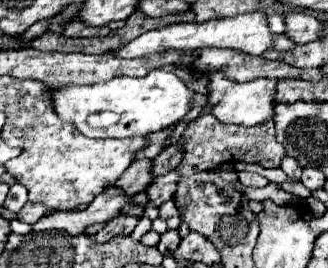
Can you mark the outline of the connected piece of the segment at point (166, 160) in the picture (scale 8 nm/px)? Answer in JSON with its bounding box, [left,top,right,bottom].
[153,144,183,180]

